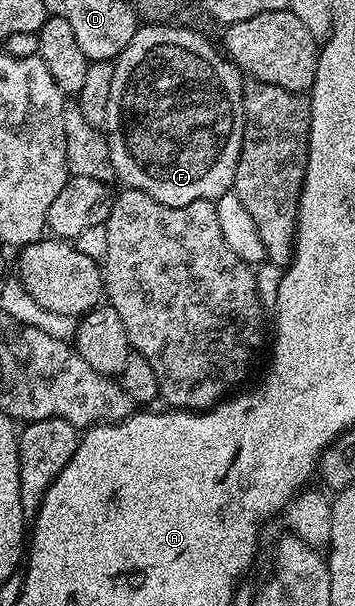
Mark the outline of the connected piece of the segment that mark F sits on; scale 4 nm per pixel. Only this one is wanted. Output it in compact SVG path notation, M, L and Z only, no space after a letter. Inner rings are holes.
M143 25L136 31L133 41L125 45L119 58L114 60L113 85L109 85L109 113L105 124L105 134L109 141L109 157L115 170L115 179L123 182L124 188L132 187L141 193L149 193L161 205L189 205L193 201L202 199L220 199L225 192L232 190L235 185L235 170L241 153L243 140L243 85L244 76L230 58L215 52L210 38L201 36L195 31L180 27L160 27L158 25Z

